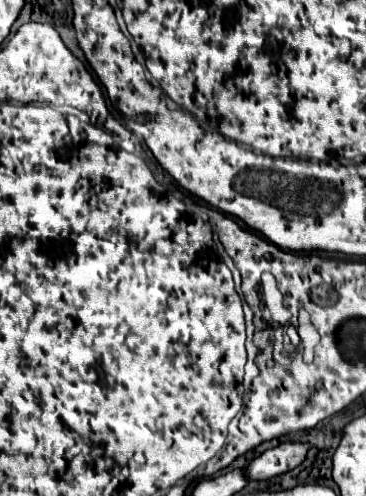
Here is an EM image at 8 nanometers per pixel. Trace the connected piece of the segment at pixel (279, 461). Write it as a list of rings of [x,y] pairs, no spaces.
[[[284,442],[272,450],[266,450],[262,456],[254,458],[246,466],[246,472],[252,480],[266,480],[266,478],[286,474],[306,458],[308,450],[310,450],[310,444]]]

